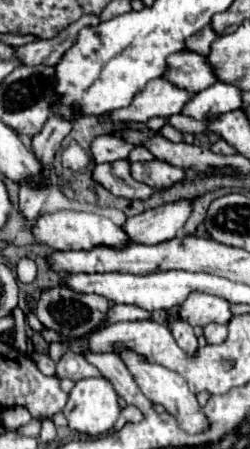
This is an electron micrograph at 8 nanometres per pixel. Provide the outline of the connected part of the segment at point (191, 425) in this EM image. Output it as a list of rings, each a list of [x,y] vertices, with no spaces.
[[[122,343],[116,345],[116,351],[118,351],[120,359],[124,361],[124,365],[128,367],[130,375],[134,377],[134,381],[138,383],[140,391],[142,391],[152,403],[164,405],[166,411],[172,413],[172,415],[178,419],[178,423],[180,423],[180,427],[182,427],[184,431],[188,431],[188,433],[200,433],[200,431],[204,431],[204,429],[208,427],[208,421],[206,421],[206,417],[204,417],[200,405],[196,403],[196,395],[188,389],[188,383],[186,383],[186,379],[184,379],[182,375],[178,375],[176,371],[170,371],[170,369],[162,367],[160,363],[148,361],[146,357],[138,355],[136,351],[132,351],[130,347],[126,347],[126,345],[122,345]]]

